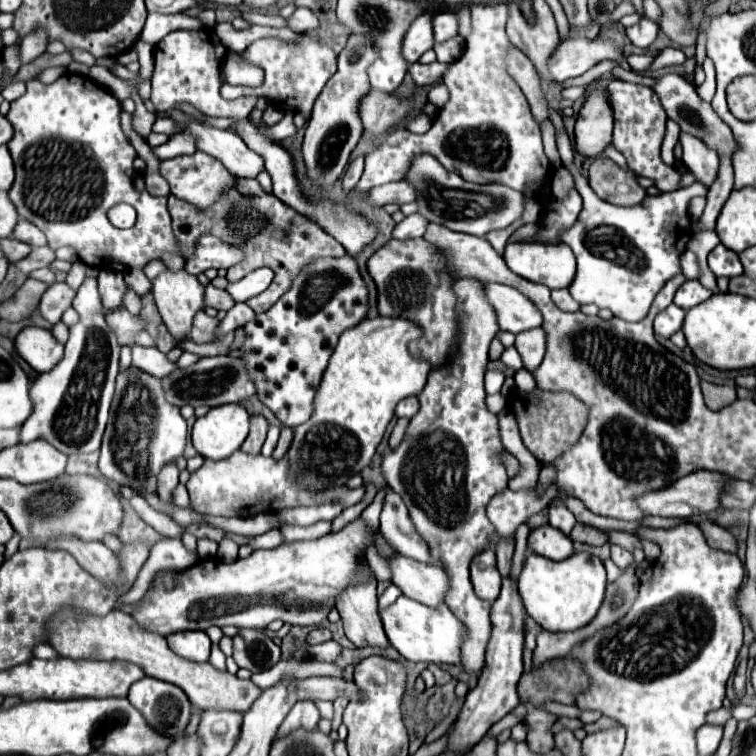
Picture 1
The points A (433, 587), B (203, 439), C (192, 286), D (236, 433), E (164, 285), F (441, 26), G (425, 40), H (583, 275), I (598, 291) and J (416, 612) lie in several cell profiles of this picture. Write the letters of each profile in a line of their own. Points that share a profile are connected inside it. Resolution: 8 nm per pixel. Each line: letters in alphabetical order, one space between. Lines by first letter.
A
B D
C E
F
G
H I
J

